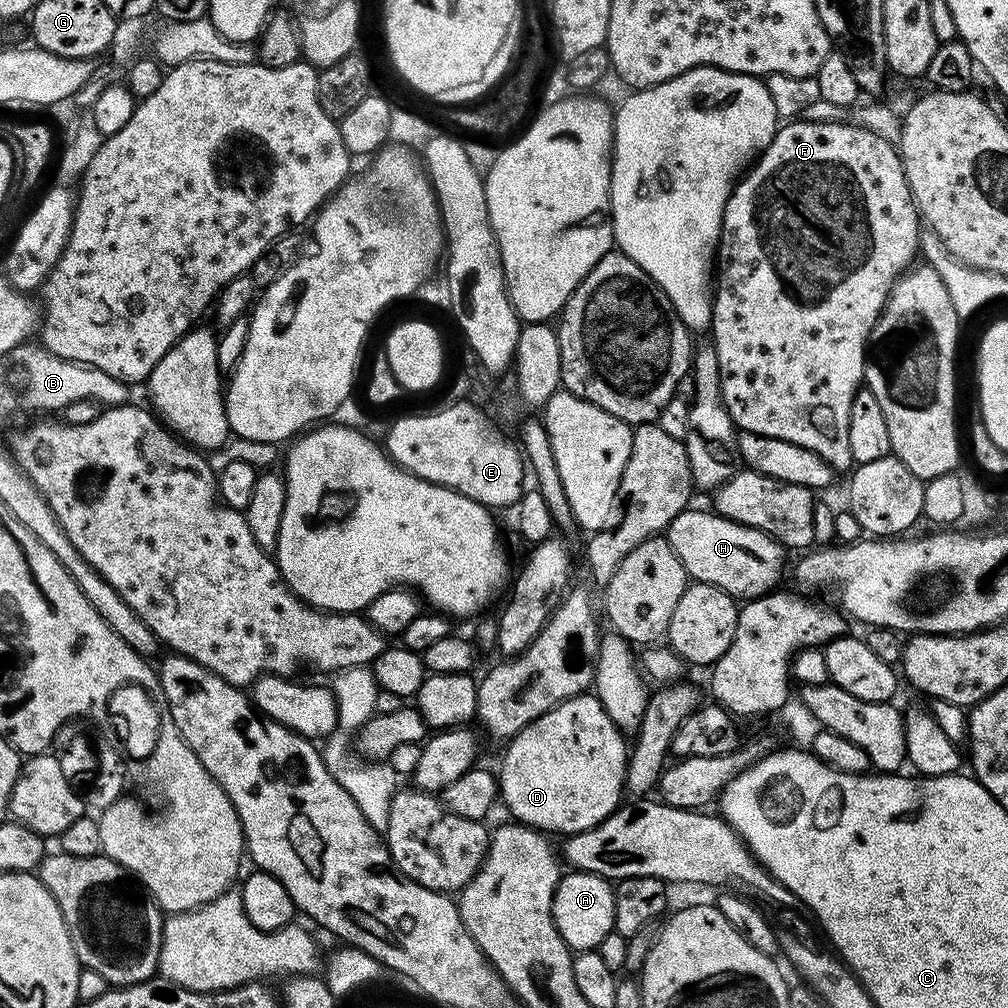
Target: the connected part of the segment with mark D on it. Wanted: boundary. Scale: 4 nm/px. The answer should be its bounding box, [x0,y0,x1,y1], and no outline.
[498,694,630,834]

